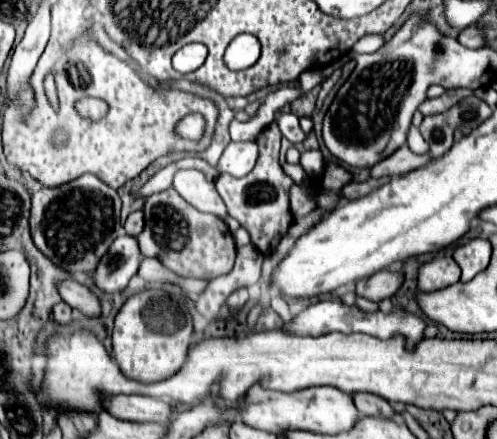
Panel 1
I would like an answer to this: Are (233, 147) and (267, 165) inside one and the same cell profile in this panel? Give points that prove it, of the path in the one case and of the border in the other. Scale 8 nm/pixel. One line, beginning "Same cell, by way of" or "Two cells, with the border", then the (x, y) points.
Two cells, with the border (219, 175), (228, 173), (235, 177), (242, 177), (249, 174), (254, 169), (254, 166), (256, 166), (258, 154), (260, 154), (255, 140)

